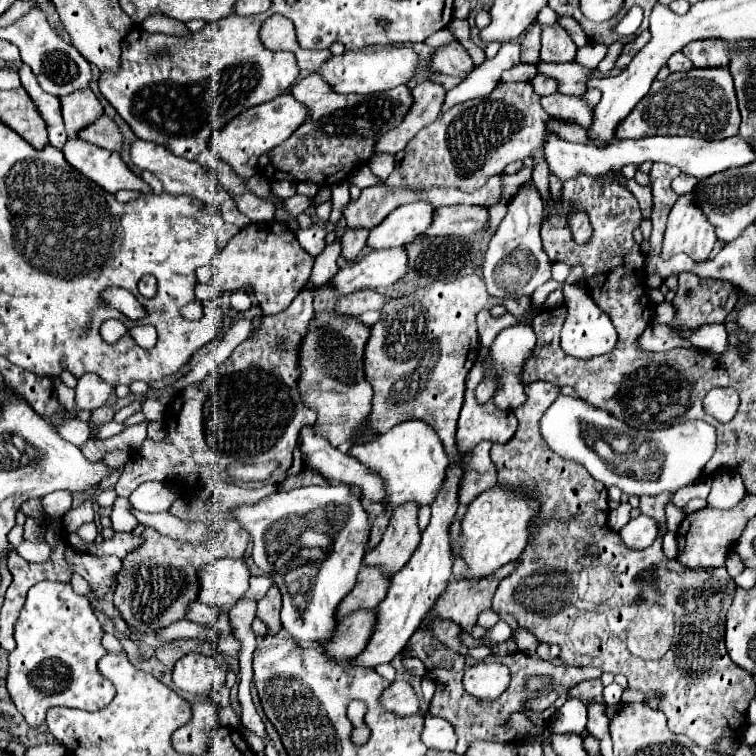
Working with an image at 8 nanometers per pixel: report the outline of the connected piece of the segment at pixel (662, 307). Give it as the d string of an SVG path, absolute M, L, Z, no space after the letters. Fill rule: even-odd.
M662 302L654 308L654 320L660 324L670 324L672 322L672 314L674 310L670 308L670 302Z

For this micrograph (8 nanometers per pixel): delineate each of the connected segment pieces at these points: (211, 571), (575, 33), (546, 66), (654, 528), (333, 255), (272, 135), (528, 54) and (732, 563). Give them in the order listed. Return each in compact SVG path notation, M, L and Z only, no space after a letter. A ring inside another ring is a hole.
M216 560L202 566L198 572L198 600L208 606L232 606L248 590L250 570L242 560Z
M566 16L558 17L558 24L567 32L577 47L582 47L588 42L587 35L576 20Z
M538 62L538 74L550 76L558 82L558 92L568 96L583 96L587 90L586 80L590 70L582 68L576 62L568 64L554 64L554 62Z
M640 514L638 518L632 518L622 530L620 538L630 548L646 548L660 536L660 526L654 518Z
M340 236L332 244L328 244L324 248L324 252L316 258L314 270L312 270L306 286L314 284L314 290L318 290L320 286L324 286L336 274L336 270L338 270L338 264L336 264L338 256L340 256Z
M286 92L286 94L276 96L270 102L258 104L234 116L224 128L212 134L208 146L214 150L214 154L218 154L218 158L222 158L226 164L232 166L236 176L240 176L242 180L248 180L250 176L256 174L258 158L266 150L282 144L296 130L296 126L300 126L300 122L304 122L304 110L300 102L292 100L292 96Z
M536 22L536 26L532 26L524 38L522 38L522 54L520 60L528 62L528 64L536 64L540 58L540 24Z
M730 551L728 553L727 560L725 562L725 566L728 570L728 573L733 578L741 574L746 568L740 556L738 556L738 554L736 554L734 551Z

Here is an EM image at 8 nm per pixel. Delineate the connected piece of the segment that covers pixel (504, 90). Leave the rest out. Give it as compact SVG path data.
M500 82L500 84L486 96L486 100L484 100L484 98L476 98L476 100L468 100L468 102L456 104L456 106L452 106L448 112L442 112L432 124L424 126L424 128L408 142L408 146L404 148L402 162L396 162L394 172L392 172L392 174L388 176L388 180L386 180L386 186L408 186L408 188L414 188L414 190L418 190L418 188L428 188L428 186L452 186L452 188L458 188L458 190L464 190L464 192L474 192L474 190L482 188L482 186L488 182L490 176L502 174L504 168L506 168L510 162L526 160L536 148L540 148L540 146L544 144L544 134L548 132L546 126L544 126L546 120L548 120L548 114L544 114L542 106L540 106L540 96L534 94L530 82L504 82L504 84Z

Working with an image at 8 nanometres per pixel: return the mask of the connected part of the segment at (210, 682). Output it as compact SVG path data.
M190 652L182 656L172 672L174 684L192 694L208 694L217 692L225 686L228 665L216 664L214 658L202 656L198 652Z

